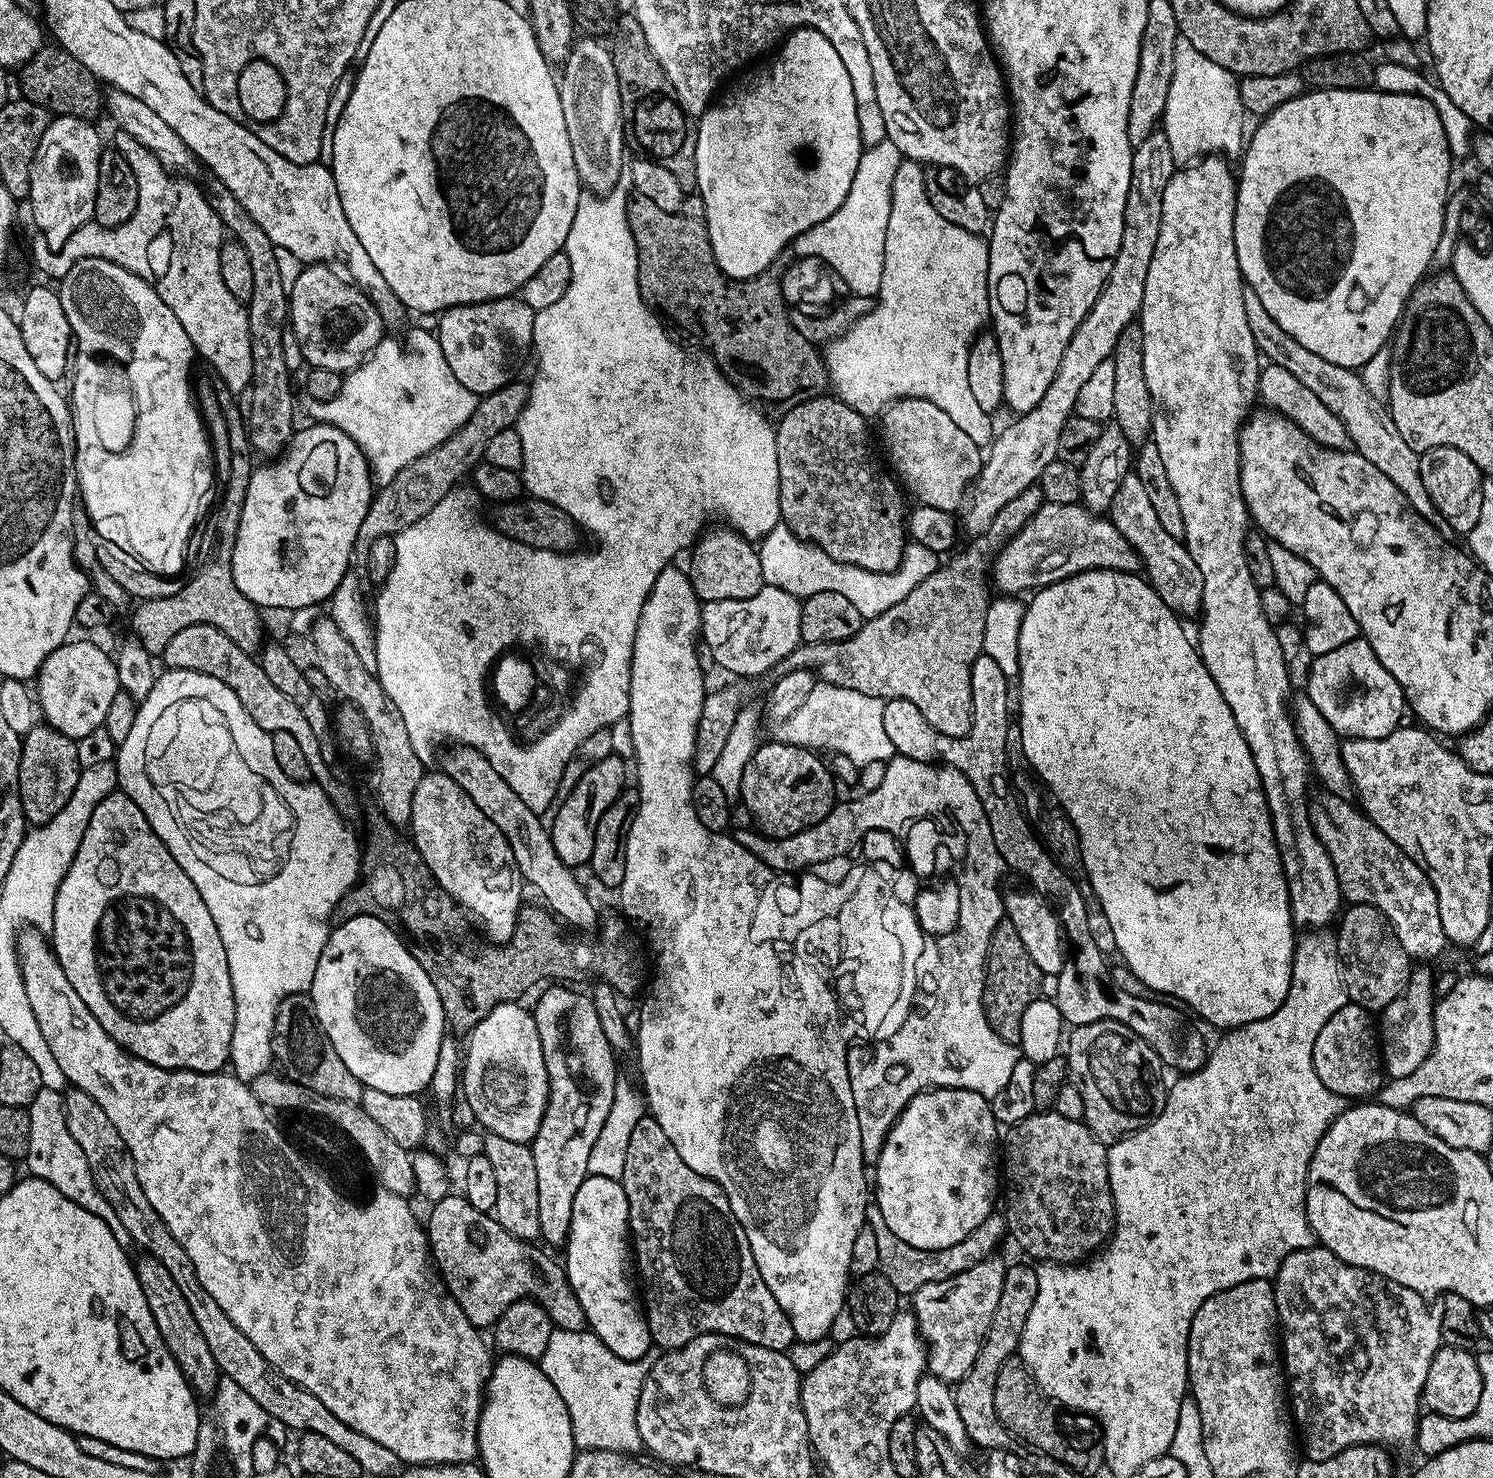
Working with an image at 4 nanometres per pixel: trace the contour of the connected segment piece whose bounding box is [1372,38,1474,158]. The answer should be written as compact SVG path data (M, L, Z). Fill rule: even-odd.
M1403 38L1389 40L1384 45L1384 54L1392 64L1375 65L1372 82L1373 85L1381 92L1409 92L1415 96L1426 98L1434 106L1434 110L1438 110L1438 118L1442 118L1442 130L1446 130L1446 142L1448 149L1452 152L1453 157L1468 156L1472 150L1472 141L1474 139L1474 125L1471 118L1466 114L1462 114L1462 110L1458 110L1458 106L1454 106L1454 102L1450 99L1450 94L1446 94L1446 90L1441 88L1435 79L1423 76L1416 67L1420 64L1420 56L1411 41Z

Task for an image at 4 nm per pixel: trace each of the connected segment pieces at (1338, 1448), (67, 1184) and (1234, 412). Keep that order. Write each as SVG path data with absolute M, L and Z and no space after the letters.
M1323 1246L1303 1248L1287 1256L1276 1271L1274 1287L1276 1314L1282 1329L1282 1367L1286 1373L1286 1388L1290 1393L1290 1408L1302 1437L1303 1455L1310 1460L1323 1460L1325 1456L1337 1456L1342 1450L1359 1444L1378 1444L1389 1450L1411 1449L1416 1442L1416 1422L1422 1412L1422 1389L1426 1382L1426 1374L1430 1374L1430 1362L1442 1346L1440 1318L1433 1309L1432 1312L1428 1309L1429 1301L1419 1292L1410 1290L1382 1274L1347 1264Z
M46 1087L40 1088L34 1102L28 1105L27 1110L30 1114L30 1150L26 1157L26 1165L28 1164L29 1168L27 1171L37 1176L39 1180L50 1182L50 1186L66 1194L66 1198L82 1206L82 1210L90 1210L94 1218L102 1218L102 1222L110 1226L118 1246L122 1246L125 1250L131 1249L133 1243L126 1226L122 1226L118 1214L114 1214L114 1206L110 1206L110 1202L101 1192L100 1185L92 1174L92 1168L86 1162L86 1154L82 1154L82 1146L74 1142L74 1134L70 1134L70 1126L66 1126L63 1095Z
M1213 154L1207 158L1201 158L1191 166L1183 170L1173 171L1170 182L1166 182L1166 190L1162 194L1162 222L1158 230L1158 242L1154 246L1154 258L1150 258L1150 270L1146 270L1146 290L1142 294L1142 306L1138 313L1138 323L1142 330L1142 370L1146 370L1146 386L1150 386L1150 398L1152 407L1155 409L1152 418L1151 443L1158 446L1158 451L1162 453L1162 462L1166 465L1166 478L1170 478L1170 486L1174 486L1174 495L1178 498L1178 506L1182 506L1182 522L1184 523L1184 539L1182 541L1188 549L1190 558L1194 558L1194 563L1198 566L1202 574L1202 602L1200 603L1202 615L1200 620L1200 640L1198 636L1198 647L1200 656L1204 659L1206 670L1214 678L1218 690L1222 690L1222 698L1226 698L1226 706L1234 714L1234 722L1238 722L1238 730L1246 738L1246 746L1250 746L1250 754L1254 758L1254 766L1258 766L1258 774L1262 782L1262 791L1268 803L1268 813L1272 819L1272 829L1276 845L1280 851L1280 861L1284 877L1288 883L1288 897L1292 903L1292 923L1304 930L1324 930L1328 924L1337 919L1338 913L1342 908L1342 893L1340 883L1334 870L1334 862L1330 862L1330 854L1322 846L1318 834L1314 830L1312 820L1308 816L1308 805L1310 796L1308 792L1308 776L1310 780L1310 761L1308 755L1304 753L1304 748L1300 744L1300 739L1296 733L1296 725L1290 711L1290 691L1288 692L1288 668L1289 661L1284 659L1282 650L1278 650L1278 638L1273 621L1268 621L1264 617L1264 604L1260 601L1262 596L1261 589L1256 587L1252 577L1252 566L1247 552L1244 550L1244 539L1250 531L1250 517L1248 507L1242 494L1240 485L1240 429L1244 427L1254 405L1257 403L1260 390L1260 370L1262 367L1262 357L1254 342L1254 334L1246 322L1246 306L1244 305L1244 289L1246 287L1243 276L1240 275L1238 258L1236 257L1236 247L1234 246L1234 214L1236 213L1236 185L1237 177L1234 175L1234 168L1228 164L1229 161L1223 155Z

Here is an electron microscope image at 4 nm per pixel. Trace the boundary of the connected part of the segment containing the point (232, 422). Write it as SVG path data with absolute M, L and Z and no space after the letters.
M217 387L216 404L220 407L220 416L224 419L224 428L228 431L228 485L224 488L224 497L220 500L220 505L213 510L203 521L202 530L204 533L200 536L200 565L196 568L196 573L190 578L184 580L184 585L177 593L170 594L169 597L156 597L153 600L139 601L132 612L132 628L135 639L146 651L153 654L163 654L166 646L170 643L170 638L174 638L174 634L186 630L186 626L198 626L205 624L206 626L214 626L222 634L226 634L226 638L230 638L230 642L234 642L234 646L242 646L242 650L253 654L259 653L262 645L266 640L266 631L263 622L260 620L261 609L257 605L250 602L250 598L246 598L246 594L242 594L242 590L238 590L238 586L234 582L234 574L232 573L232 555L234 554L234 542L238 538L238 526L242 518L242 506L246 502L246 486L250 486L250 478L254 467L254 453L251 444L248 443L248 426L246 423L245 413L241 412L237 397L232 391L226 387Z

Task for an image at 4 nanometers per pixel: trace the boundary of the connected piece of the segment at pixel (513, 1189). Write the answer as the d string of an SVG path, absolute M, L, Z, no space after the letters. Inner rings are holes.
M491 1134L485 1135L482 1154L490 1158L490 1166L498 1181L498 1202L494 1209L496 1221L519 1240L535 1241L540 1234L538 1222L538 1174L534 1167L534 1154L528 1144L510 1142Z

